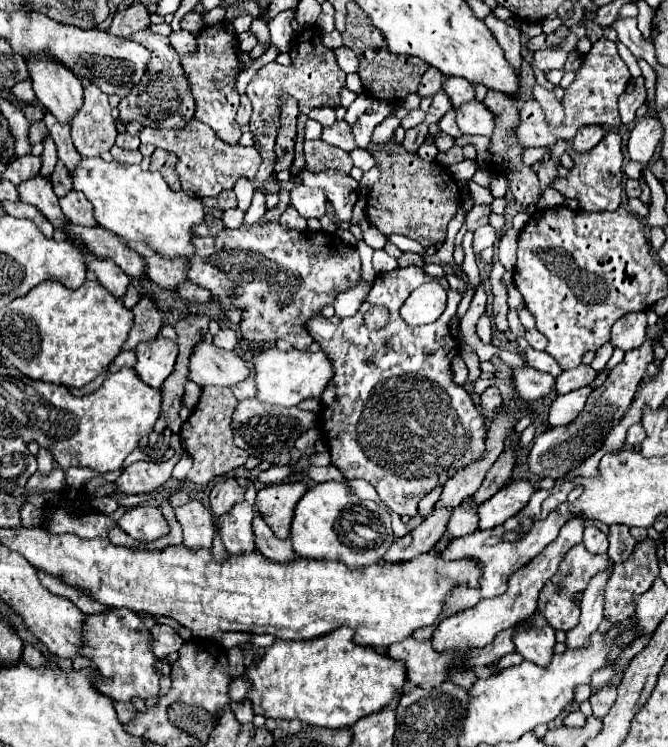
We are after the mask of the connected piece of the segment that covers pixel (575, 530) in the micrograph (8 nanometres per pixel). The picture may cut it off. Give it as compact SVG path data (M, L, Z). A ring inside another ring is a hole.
M572 518L568 520L562 530L560 536L550 542L546 546L546 550L542 550L542 554L538 554L538 558L534 558L534 562L528 562L522 570L514 572L508 580L508 590L502 596L494 596L490 600L482 600L472 608L466 608L446 620L440 622L440 626L434 630L432 640L434 640L434 648L436 650L448 650L448 652L468 652L470 648L482 648L486 644L490 644L494 640L494 636L500 630L506 630L518 622L522 622L524 618L528 618L530 614L536 612L536 602L538 602L538 594L542 590L542 586L556 574L560 560L564 558L564 554L582 542L582 534L584 534L586 524L582 522L582 518Z

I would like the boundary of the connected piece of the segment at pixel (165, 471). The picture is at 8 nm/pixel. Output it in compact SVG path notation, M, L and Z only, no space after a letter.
M176 453L170 460L164 462L150 460L134 462L124 468L122 476L116 480L116 486L124 494L150 494L170 480L172 468L180 457L181 455Z

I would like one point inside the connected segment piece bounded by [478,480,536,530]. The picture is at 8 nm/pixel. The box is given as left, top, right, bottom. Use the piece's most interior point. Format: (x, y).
(514, 496)

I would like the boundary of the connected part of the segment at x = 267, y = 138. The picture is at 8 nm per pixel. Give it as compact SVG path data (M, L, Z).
M316 26L302 28L302 32L298 34L290 50L292 64L283 66L273 61L262 66L246 88L246 94L254 108L252 118L250 118L250 132L254 134L256 148L262 154L262 166L258 170L256 180L268 180L274 174L274 162L276 162L274 142L276 142L278 126L280 126L282 94L290 94L298 102L302 114L308 114L310 110L322 108L322 106L330 106L330 108L340 106L340 92L346 86L346 72L338 66L334 50L326 48L320 36L322 32Z

